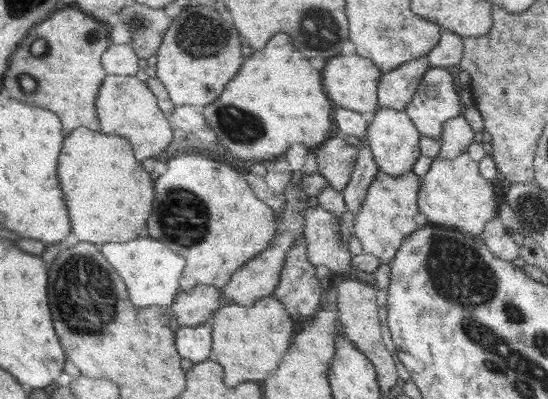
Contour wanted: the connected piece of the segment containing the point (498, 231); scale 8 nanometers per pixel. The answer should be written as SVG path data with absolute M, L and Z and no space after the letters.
M497 215L486 223L484 231L479 236L486 247L500 259L512 262L519 257L520 248L514 242L512 233L508 233Z

